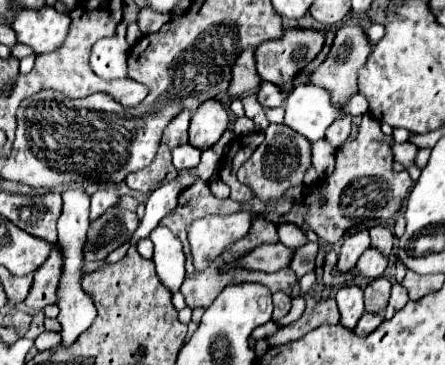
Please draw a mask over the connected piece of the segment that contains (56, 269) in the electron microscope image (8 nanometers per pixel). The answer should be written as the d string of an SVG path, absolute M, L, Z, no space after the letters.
M59 245L53 247L47 261L35 271L35 281L31 295L25 299L25 305L31 309L43 309L57 303L57 287L63 275L63 255Z

